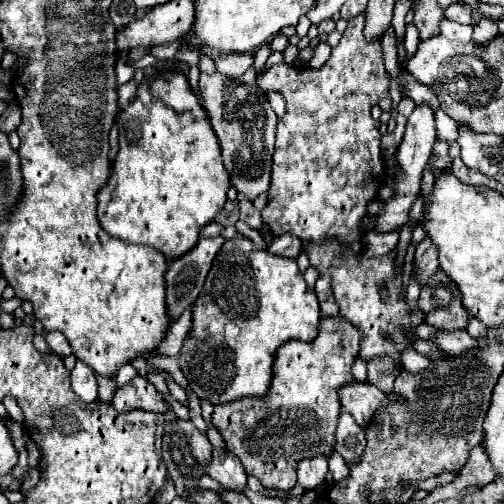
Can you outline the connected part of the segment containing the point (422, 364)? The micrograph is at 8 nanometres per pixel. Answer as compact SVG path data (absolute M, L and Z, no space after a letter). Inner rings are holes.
M408 348L406 352L402 352L402 366L404 366L404 370L408 370L412 374L420 374L424 370L432 370L432 364L428 362L428 358L418 354L414 348Z

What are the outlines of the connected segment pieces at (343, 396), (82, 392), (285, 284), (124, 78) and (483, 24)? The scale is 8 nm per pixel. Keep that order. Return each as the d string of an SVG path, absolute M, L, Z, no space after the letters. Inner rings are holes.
M350 380L350 384L344 384L338 390L338 398L342 408L350 412L360 426L366 426L368 420L374 416L374 412L388 402L382 390L378 390L370 382L358 380Z
M76 362L72 374L72 390L84 400L84 402L94 402L98 398L98 386L96 386L96 378L94 378L94 370L84 364L84 362Z
M234 236L230 240L226 240L222 244L222 248L218 250L218 256L214 258L214 264L206 276L206 284L202 288L202 294L198 296L198 300L194 302L194 308L192 308L192 328L188 332L188 338L184 340L184 346L180 350L180 370L184 372L188 384L192 386L192 390L196 392L196 396L200 400L208 400L212 402L214 406L216 404L224 404L224 402L232 402L232 400L238 400L242 396L264 396L270 388L270 380L272 380L272 364L274 364L274 354L276 354L276 348L280 348L284 342L288 340L314 340L316 334L318 334L318 322L320 322L320 306L318 306L318 298L314 294L314 290L304 282L302 278L302 272L298 270L296 266L296 260L286 260L282 256L274 256L272 252L268 250L260 250L256 248L248 238L244 236Z
M119 58L119 60L116 62L115 72L116 86L119 87L133 78L134 68L125 63L125 58Z
M480 18L480 22L474 26L472 40L478 44L490 42L496 36L496 26L490 26L490 18Z

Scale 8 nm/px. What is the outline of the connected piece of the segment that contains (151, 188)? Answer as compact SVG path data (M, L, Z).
M166 70L146 76L138 84L134 102L118 112L120 152L114 160L112 174L102 190L98 190L98 220L102 228L124 242L144 244L160 250L168 260L186 254L200 238L200 230L214 220L224 208L230 188L228 172L222 168L218 138L210 128L206 110L192 92L182 70Z

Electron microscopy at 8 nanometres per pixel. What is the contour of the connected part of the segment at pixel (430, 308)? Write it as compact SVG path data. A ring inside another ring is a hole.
M437 270L421 288L418 306L425 314L425 322L446 330L462 330L468 324L468 312L462 308L462 294Z

